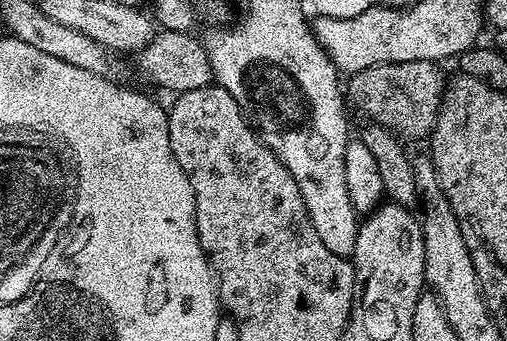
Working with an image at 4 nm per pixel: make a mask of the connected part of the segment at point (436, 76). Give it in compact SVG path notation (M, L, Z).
M430 60L379 64L361 72L351 73L346 80L346 100L365 117L365 121L380 124L391 132L404 136L427 137L440 113L440 101L446 87L441 65Z

